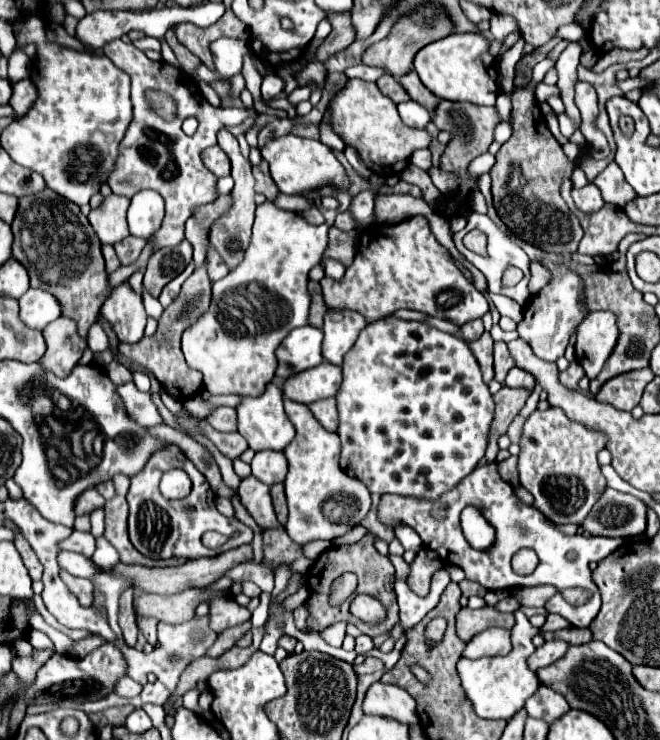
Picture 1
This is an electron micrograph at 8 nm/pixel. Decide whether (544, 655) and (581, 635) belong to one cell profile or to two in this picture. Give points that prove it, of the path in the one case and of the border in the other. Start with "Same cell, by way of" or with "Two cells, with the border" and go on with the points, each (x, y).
Two cells, with the border (545, 642), (548, 642), (548, 640), (551, 639), (562, 639), (568, 641), (571, 645)

